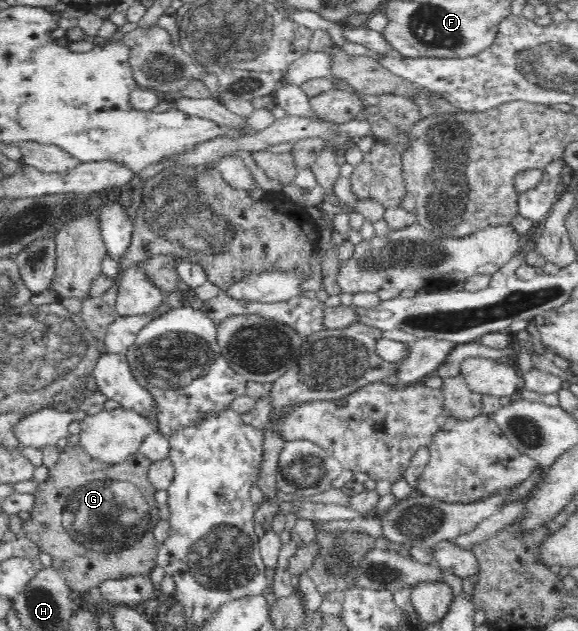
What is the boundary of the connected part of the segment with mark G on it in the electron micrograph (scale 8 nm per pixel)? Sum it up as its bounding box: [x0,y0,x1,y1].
[23,444,160,590]

